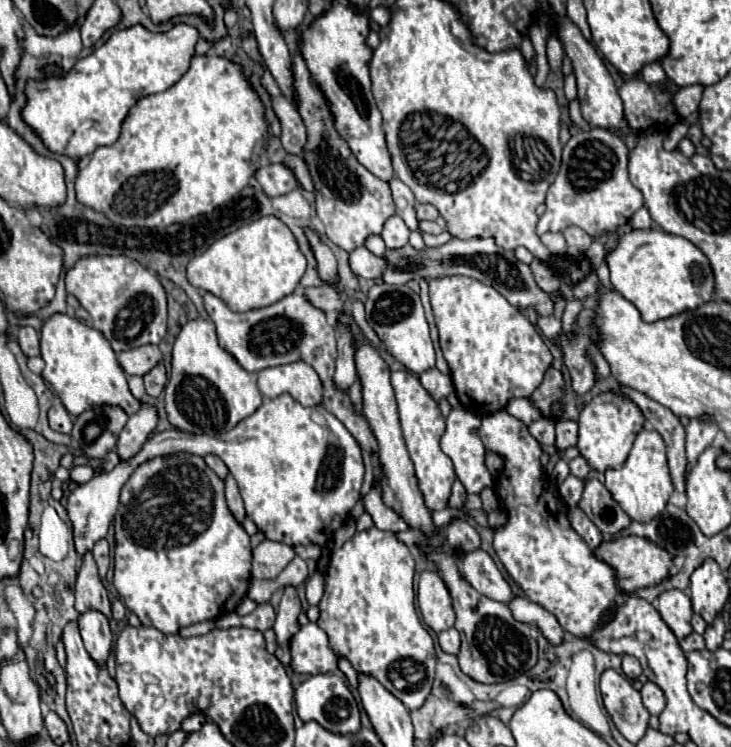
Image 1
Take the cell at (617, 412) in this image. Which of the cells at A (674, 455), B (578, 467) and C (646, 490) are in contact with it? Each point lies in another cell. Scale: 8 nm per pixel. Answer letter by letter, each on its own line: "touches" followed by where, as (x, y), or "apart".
A: touches (635, 405)
B: touches (586, 460)
C: touches (628, 453)

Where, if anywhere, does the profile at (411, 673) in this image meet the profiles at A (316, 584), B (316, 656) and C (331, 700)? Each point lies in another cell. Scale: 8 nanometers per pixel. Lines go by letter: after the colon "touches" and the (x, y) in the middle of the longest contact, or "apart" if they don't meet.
A: touches (324, 588)
B: touches (327, 638)
C: apart

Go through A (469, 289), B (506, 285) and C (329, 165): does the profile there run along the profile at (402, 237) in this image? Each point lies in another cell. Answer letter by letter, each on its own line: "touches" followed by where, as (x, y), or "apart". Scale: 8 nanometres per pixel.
A: apart
B: touches (397, 248)
C: touches (385, 222)

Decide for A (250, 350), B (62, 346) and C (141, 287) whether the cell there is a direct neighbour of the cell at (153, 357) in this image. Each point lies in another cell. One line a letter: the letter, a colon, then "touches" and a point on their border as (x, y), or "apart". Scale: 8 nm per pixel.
A: apart
B: touches (120, 365)
C: touches (136, 346)

